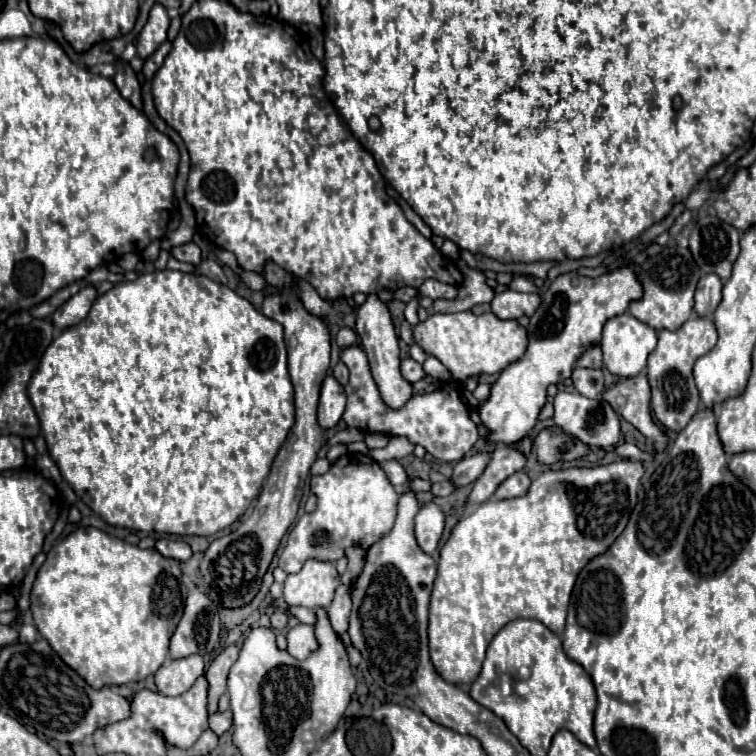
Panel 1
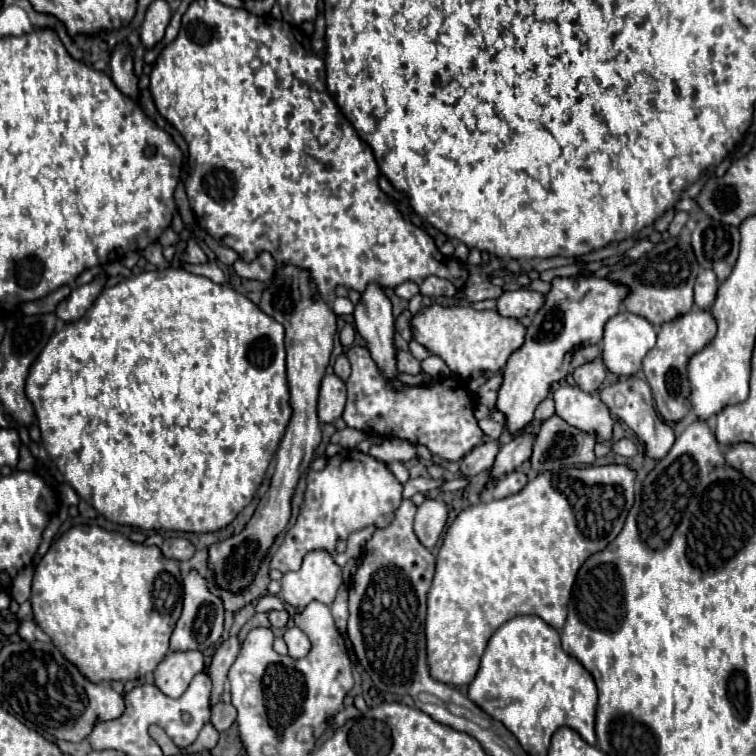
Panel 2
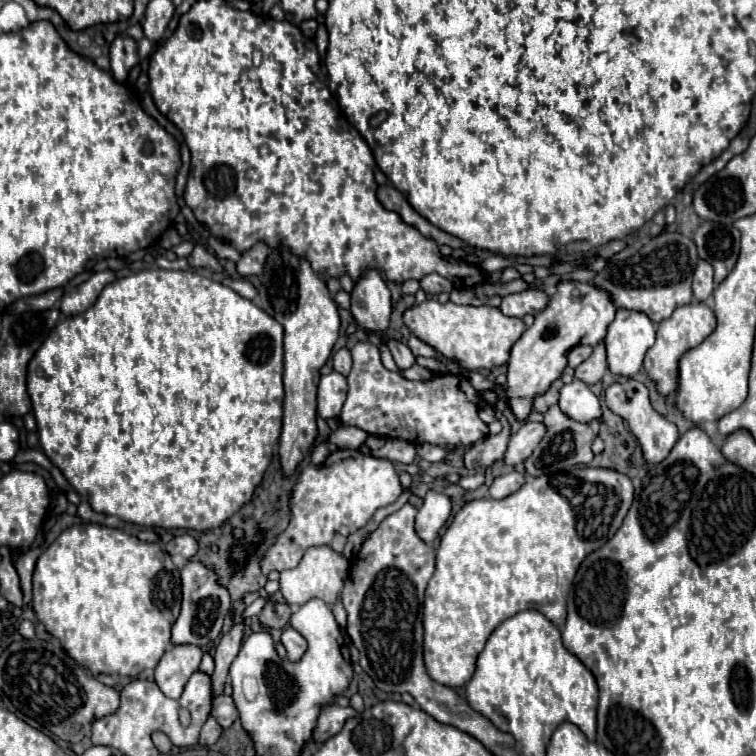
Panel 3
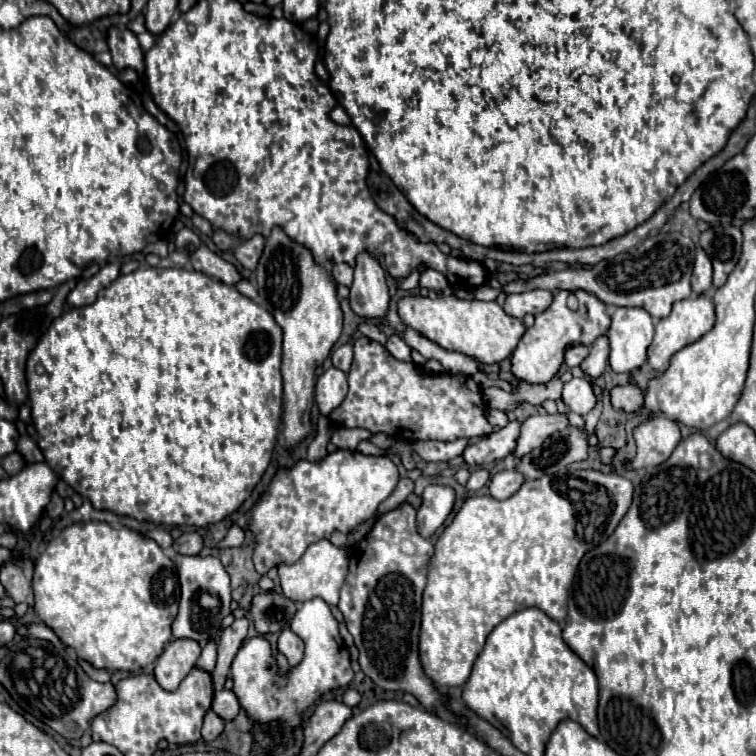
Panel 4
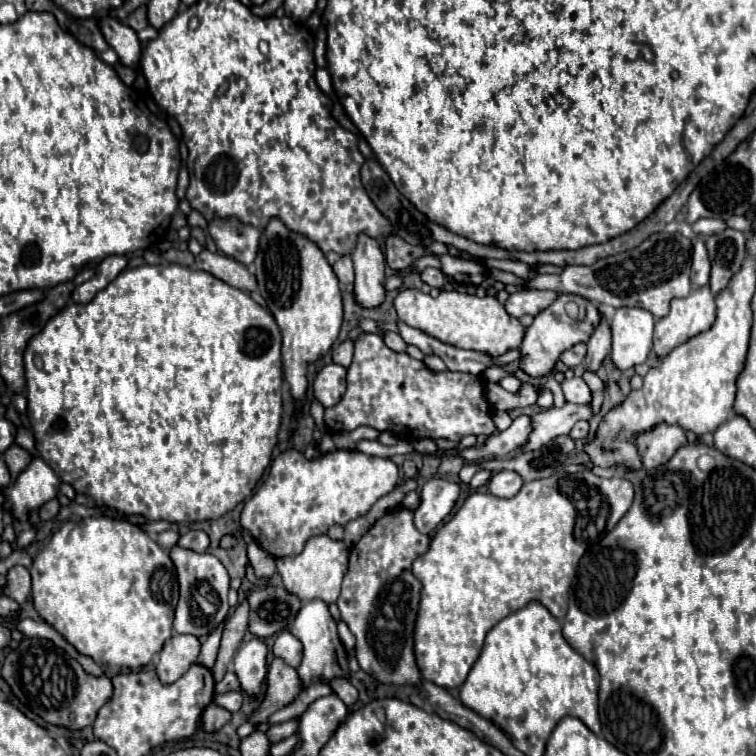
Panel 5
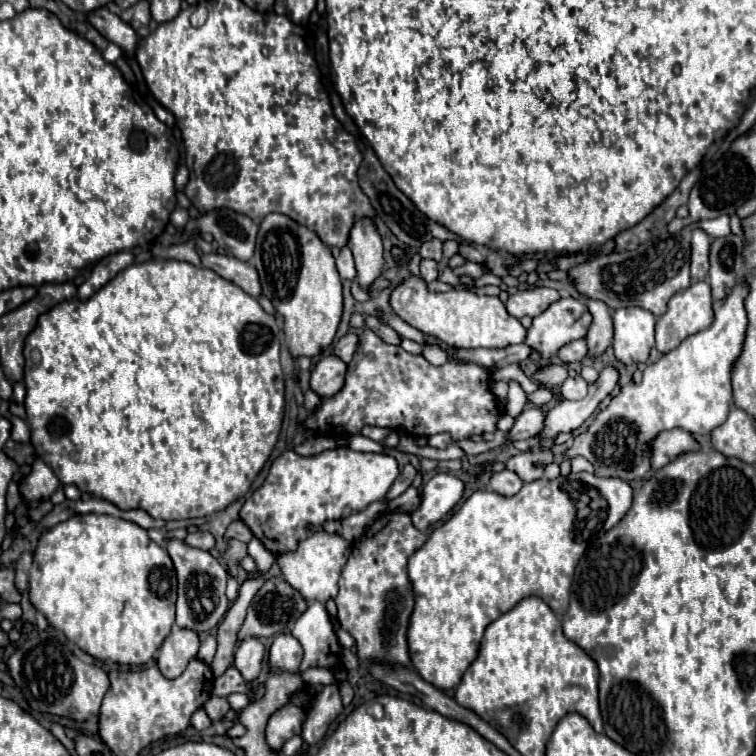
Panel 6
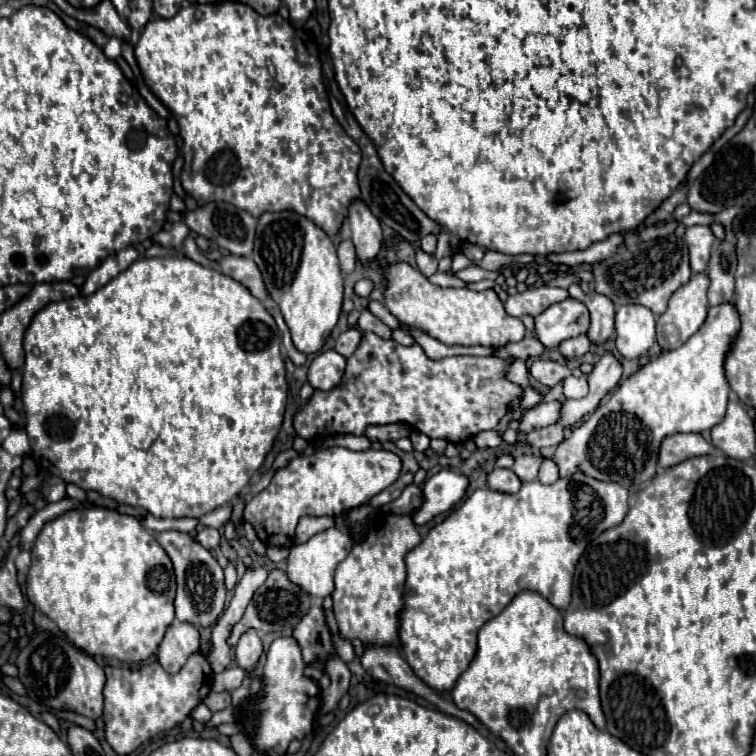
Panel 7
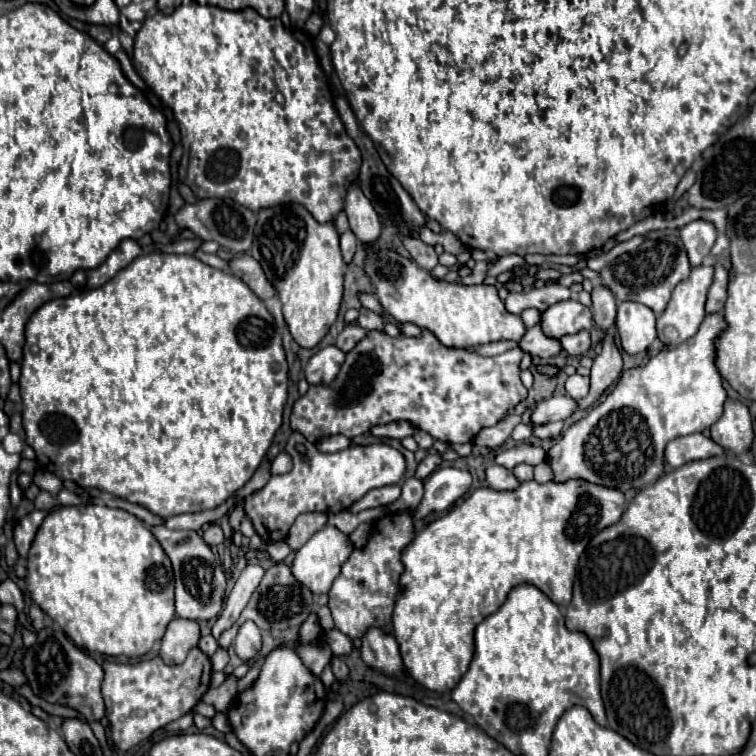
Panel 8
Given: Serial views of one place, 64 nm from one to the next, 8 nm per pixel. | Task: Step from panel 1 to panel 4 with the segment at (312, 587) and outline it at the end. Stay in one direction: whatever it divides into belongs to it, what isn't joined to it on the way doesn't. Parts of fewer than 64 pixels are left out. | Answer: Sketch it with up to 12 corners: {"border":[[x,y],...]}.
{"border":[[328,540],[280,566],[280,588],[302,604],[338,604],[348,552]]}

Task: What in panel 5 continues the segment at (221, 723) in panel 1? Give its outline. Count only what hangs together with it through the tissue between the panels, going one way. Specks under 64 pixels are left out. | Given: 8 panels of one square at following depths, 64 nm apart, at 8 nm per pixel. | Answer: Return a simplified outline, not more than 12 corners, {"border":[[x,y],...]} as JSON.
{"border":[[238,692],[214,696],[214,704],[238,712],[244,696]]}

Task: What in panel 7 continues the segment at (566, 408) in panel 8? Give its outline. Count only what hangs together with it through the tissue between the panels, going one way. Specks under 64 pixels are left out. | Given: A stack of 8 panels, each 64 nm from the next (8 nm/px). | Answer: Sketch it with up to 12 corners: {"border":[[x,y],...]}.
{"border":[[540,402],[526,410],[520,420],[520,432],[558,420],[560,402]]}

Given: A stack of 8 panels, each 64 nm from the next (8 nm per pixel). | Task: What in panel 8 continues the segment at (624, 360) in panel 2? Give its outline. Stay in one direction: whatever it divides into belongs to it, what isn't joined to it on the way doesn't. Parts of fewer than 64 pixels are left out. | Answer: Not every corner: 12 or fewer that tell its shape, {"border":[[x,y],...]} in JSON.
{"border":[[618,304],[616,328],[626,354],[646,352],[656,338],[654,312]]}

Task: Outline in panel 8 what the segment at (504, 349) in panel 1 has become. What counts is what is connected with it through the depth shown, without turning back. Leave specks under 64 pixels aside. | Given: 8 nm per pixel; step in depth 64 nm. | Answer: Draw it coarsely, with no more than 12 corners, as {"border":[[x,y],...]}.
{"border":[[390,250],[366,272],[394,320],[444,346],[518,342],[494,286],[440,282]]}

